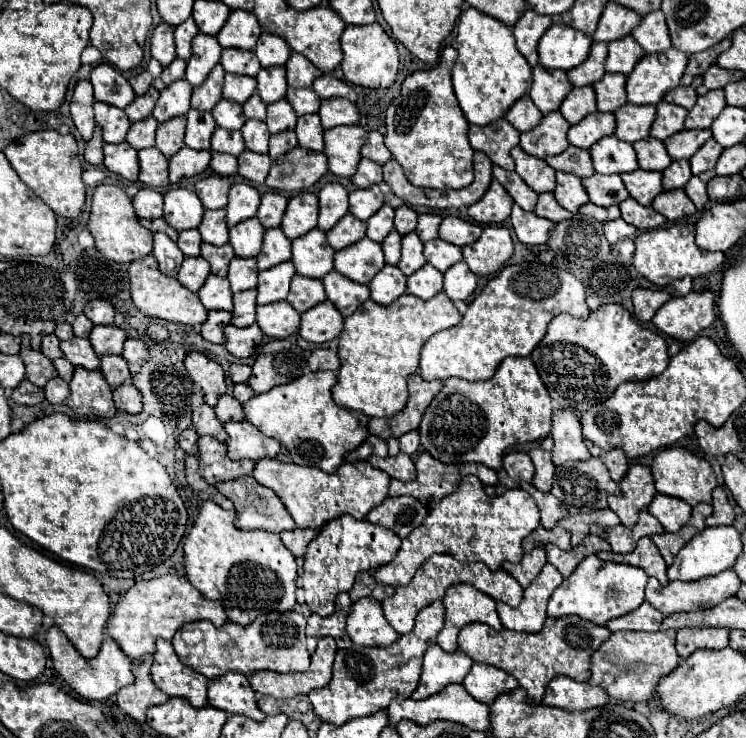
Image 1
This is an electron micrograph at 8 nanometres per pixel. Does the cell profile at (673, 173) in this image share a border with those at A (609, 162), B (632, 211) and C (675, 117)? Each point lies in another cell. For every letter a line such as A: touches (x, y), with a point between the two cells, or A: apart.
A: apart
B: apart
C: apart

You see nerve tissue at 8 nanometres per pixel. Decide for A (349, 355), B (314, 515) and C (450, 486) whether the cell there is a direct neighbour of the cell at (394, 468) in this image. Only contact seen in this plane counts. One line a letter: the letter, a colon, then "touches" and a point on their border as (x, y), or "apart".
A: apart
B: touches (379, 469)
C: touches (410, 480)

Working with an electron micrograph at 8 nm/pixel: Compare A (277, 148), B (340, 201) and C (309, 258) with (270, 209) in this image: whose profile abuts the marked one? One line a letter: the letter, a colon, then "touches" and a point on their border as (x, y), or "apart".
A: apart
B: apart
C: apart

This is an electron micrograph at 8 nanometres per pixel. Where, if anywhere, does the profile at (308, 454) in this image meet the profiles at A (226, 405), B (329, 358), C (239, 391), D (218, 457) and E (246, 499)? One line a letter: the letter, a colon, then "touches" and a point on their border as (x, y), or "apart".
A: touches (243, 411)
B: touches (323, 370)
C: touches (249, 399)
D: apart
E: apart

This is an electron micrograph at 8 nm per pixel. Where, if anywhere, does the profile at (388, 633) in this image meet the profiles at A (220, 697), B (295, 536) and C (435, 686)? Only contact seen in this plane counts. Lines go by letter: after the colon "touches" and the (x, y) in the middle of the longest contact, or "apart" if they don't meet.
A: apart
B: apart
C: apart

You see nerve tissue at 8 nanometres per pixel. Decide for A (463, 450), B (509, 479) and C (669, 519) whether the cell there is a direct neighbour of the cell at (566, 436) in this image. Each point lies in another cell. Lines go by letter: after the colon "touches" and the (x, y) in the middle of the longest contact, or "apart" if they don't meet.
A: touches (551, 421)
B: apart
C: apart

